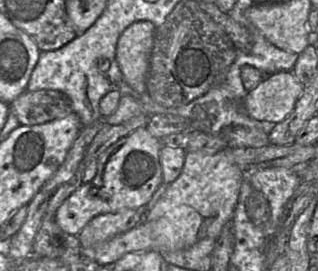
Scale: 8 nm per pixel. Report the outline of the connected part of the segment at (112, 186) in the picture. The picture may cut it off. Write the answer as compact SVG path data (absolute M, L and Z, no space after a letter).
M140 127L109 146L97 159L97 172L89 183L82 183L58 208L56 222L65 232L78 235L95 216L122 209L145 210L158 186L163 182L160 163L162 140Z

